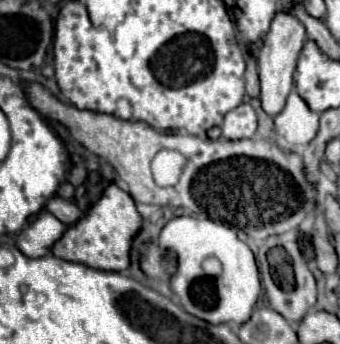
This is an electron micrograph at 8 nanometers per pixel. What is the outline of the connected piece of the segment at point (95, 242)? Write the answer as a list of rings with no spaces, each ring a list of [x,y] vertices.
[[[110,183],[102,191],[100,199],[88,209],[88,213],[76,223],[72,223],[64,231],[64,235],[54,243],[52,253],[66,261],[84,263],[94,269],[124,271],[130,267],[130,247],[140,229],[142,229],[142,217],[136,209],[134,199],[116,183]]]

